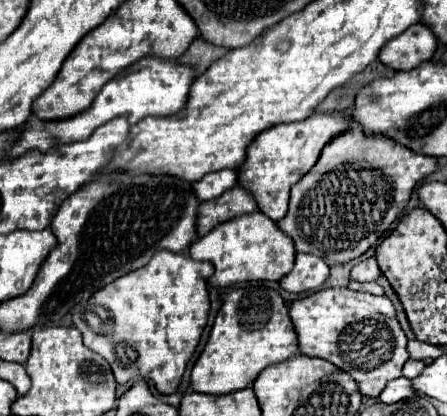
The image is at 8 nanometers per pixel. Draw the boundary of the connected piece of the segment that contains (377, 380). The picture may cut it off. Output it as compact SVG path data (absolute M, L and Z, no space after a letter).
M324 288L292 302L290 318L298 334L300 352L328 360L348 372L358 382L362 396L378 398L390 380L402 376L402 366L410 358L406 350L408 340L386 296L372 296L350 288Z

